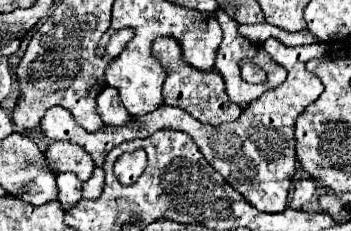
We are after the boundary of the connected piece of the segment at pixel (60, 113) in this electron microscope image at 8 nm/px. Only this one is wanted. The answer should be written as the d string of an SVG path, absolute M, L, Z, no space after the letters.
M267 39L263 43L265 51L277 61L281 67L287 69L287 81L281 83L277 89L271 89L269 93L261 95L259 99L251 101L241 117L233 123L221 123L217 127L213 125L203 125L197 123L189 113L177 107L169 105L159 105L153 113L141 115L141 117L131 117L125 125L121 127L105 127L95 133L89 133L81 129L71 113L61 107L51 107L41 119L41 131L47 139L51 141L69 141L81 145L95 161L95 165L101 165L105 159L105 153L123 141L129 139L145 139L153 135L159 129L181 129L191 135L191 139L197 143L199 151L203 157L213 165L223 179L237 189L247 203L255 205L255 209L263 213L279 213L287 207L287 197L289 189L293 185L293 175L295 175L295 119L297 115L323 93L323 83L317 79L313 73L305 69L307 61L321 57L323 53L329 51L327 43L313 43L313 45L301 45L301 47L287 47L279 39Z

